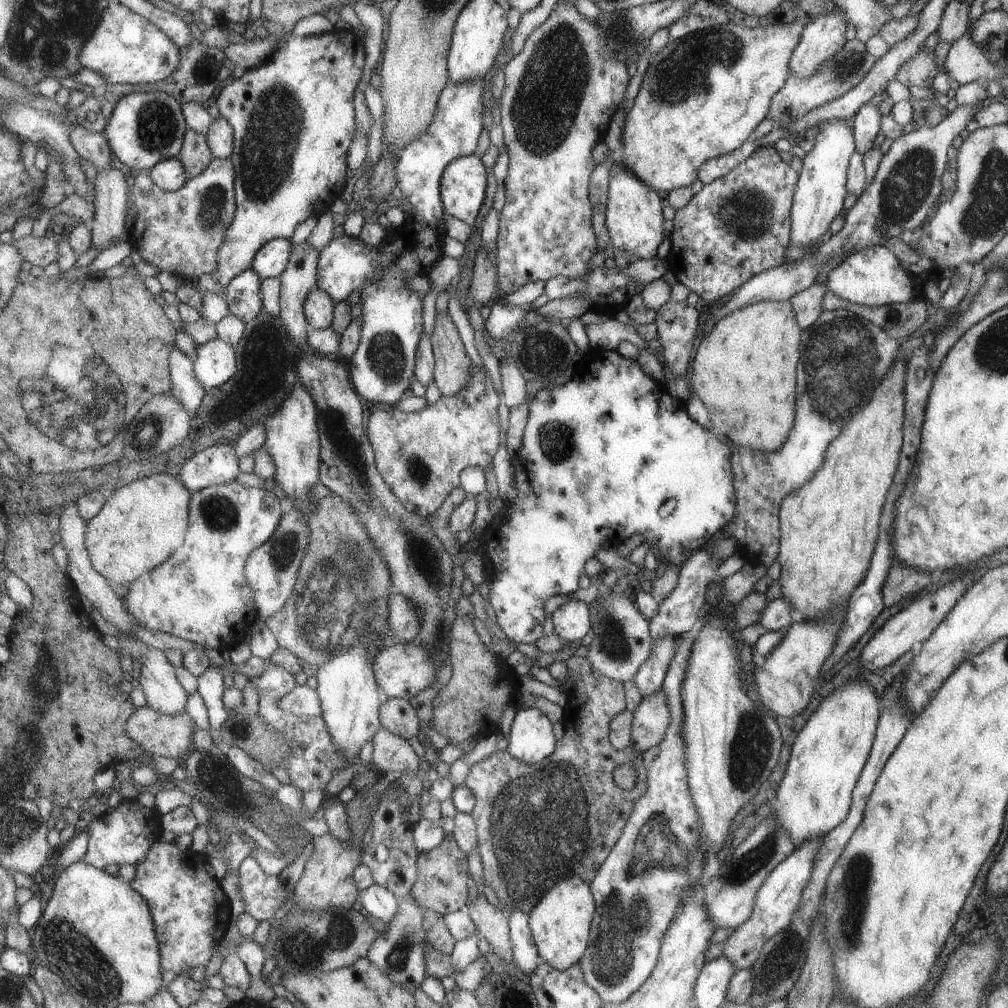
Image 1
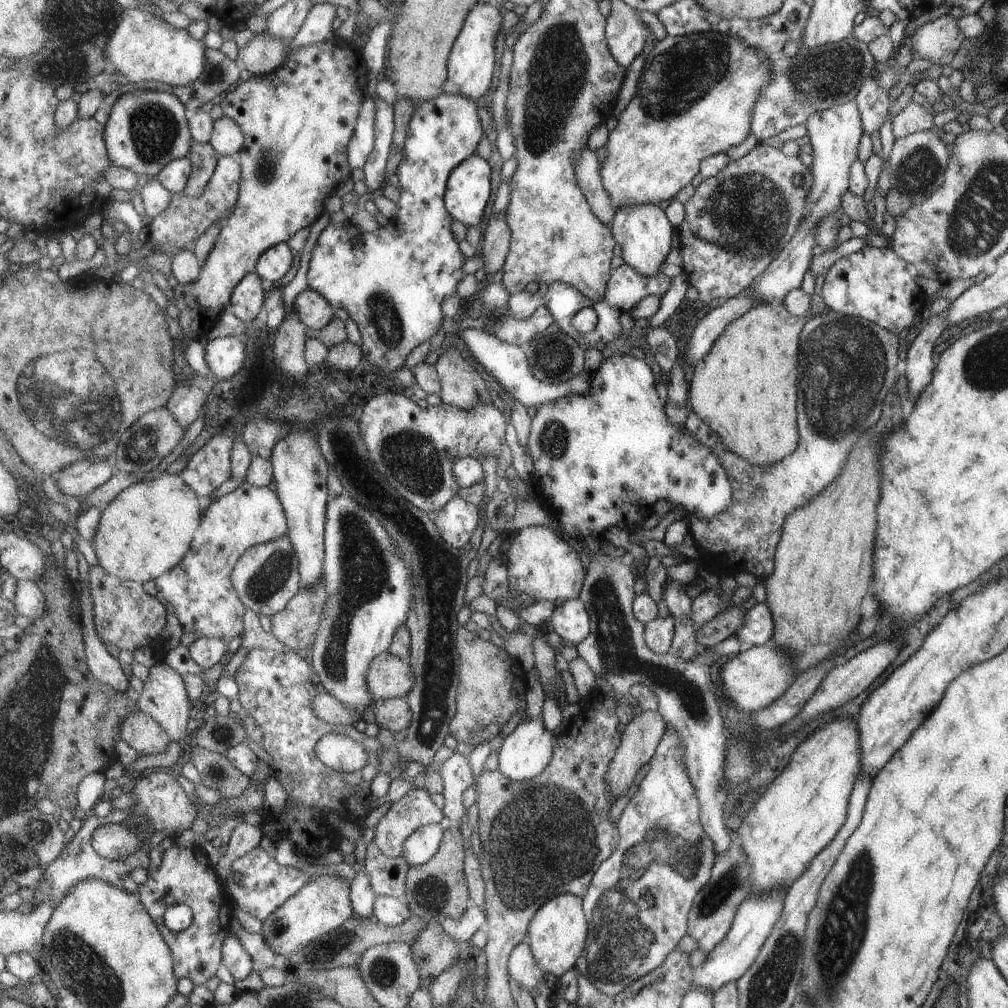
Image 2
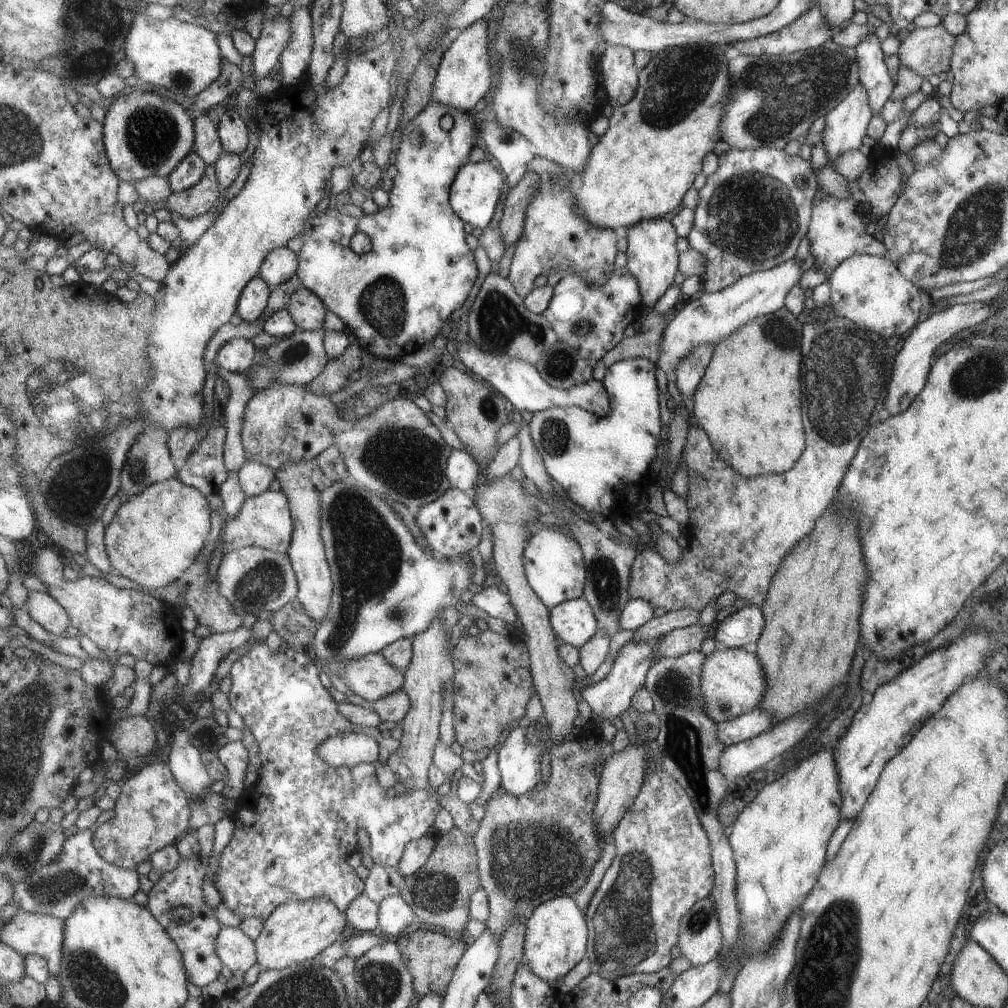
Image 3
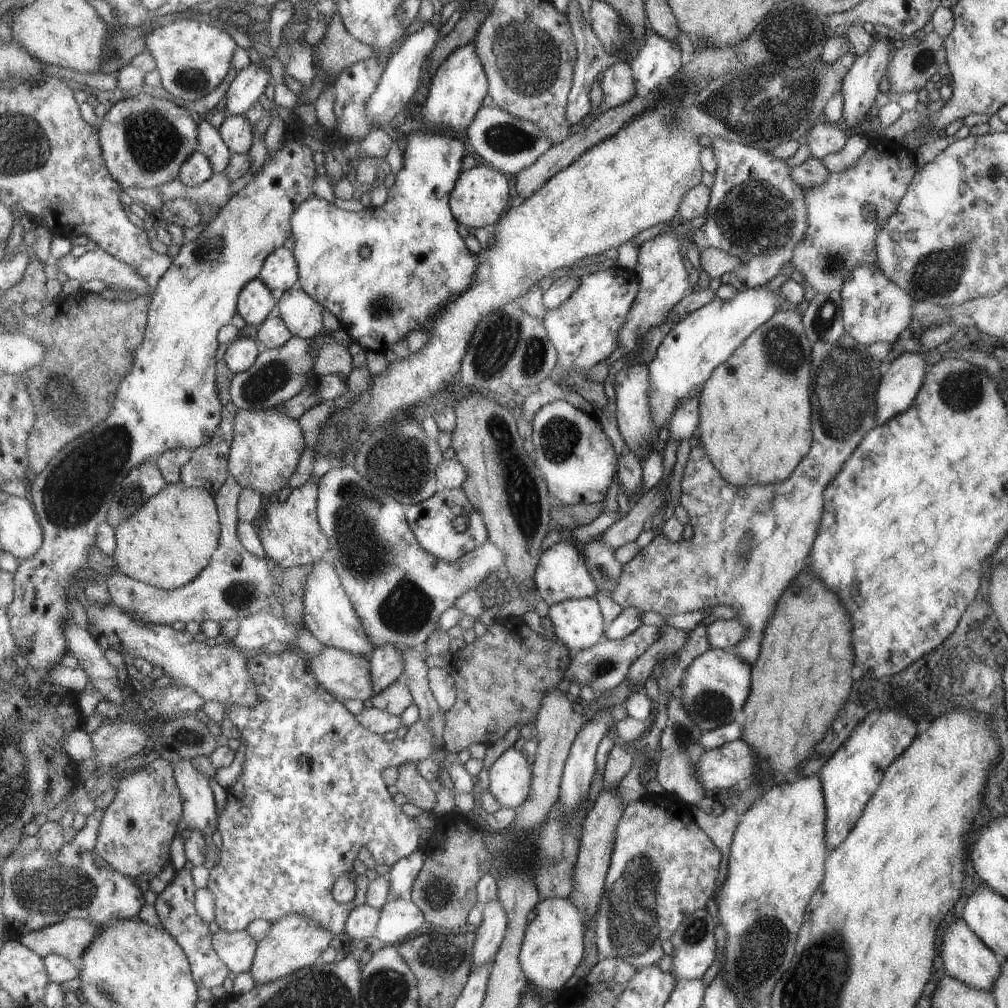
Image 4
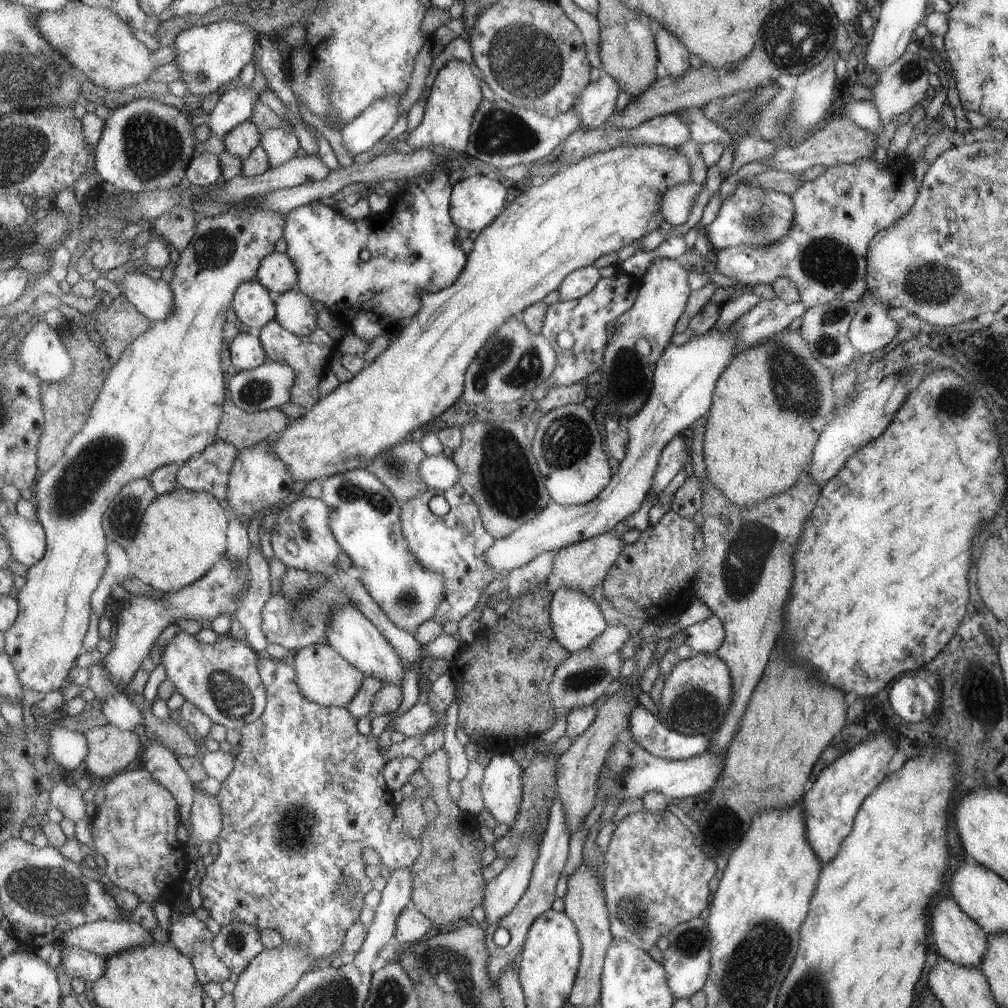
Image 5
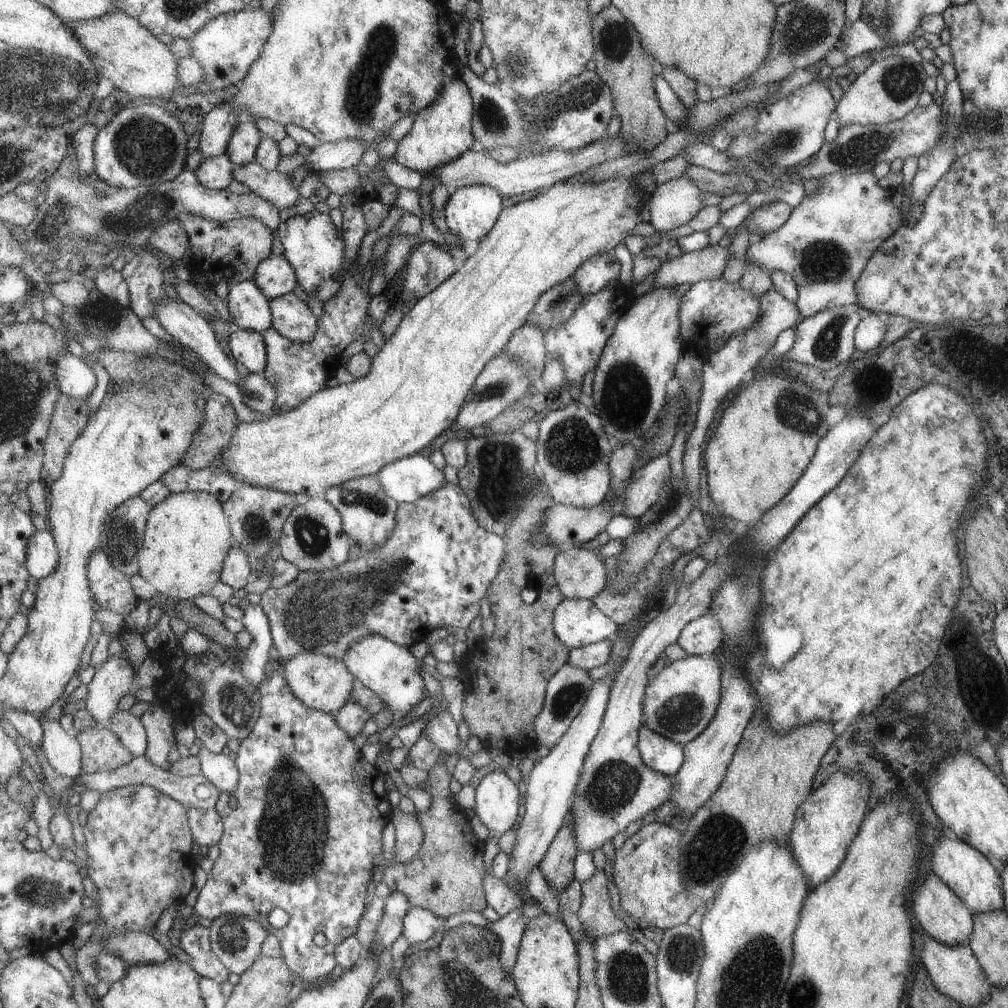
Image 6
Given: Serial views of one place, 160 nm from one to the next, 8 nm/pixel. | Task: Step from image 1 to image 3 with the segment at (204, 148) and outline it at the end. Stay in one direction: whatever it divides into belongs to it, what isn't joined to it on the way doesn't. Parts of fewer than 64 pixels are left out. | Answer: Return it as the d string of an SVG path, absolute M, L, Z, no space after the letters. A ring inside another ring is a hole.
M207 165L205 174L191 188L174 192L167 199L168 208L188 219L211 212L222 195L216 165Z

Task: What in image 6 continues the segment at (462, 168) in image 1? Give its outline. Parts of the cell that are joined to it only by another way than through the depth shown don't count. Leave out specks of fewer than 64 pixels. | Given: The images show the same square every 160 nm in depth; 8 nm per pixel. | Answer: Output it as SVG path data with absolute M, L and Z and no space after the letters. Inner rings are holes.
M467 185L453 190L445 204L444 216L448 228L459 239L479 243L492 231L503 208L502 194L491 185Z

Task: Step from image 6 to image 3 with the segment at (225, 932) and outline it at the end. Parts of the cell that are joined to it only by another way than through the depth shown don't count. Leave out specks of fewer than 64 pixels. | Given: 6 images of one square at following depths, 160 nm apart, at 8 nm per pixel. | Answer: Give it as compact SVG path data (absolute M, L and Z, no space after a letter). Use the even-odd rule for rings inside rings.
M224 926L216 940L216 951L232 973L226 984L229 993L245 986L247 970L258 963L256 941L240 926Z

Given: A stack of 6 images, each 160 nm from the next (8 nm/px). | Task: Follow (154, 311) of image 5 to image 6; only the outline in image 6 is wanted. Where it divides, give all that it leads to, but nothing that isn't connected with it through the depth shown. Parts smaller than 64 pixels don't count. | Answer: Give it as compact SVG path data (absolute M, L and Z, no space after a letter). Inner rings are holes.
M170 293L166 299L163 299L156 306L156 319L175 338L175 342L181 345L185 344L201 356L203 362L211 368L213 373L236 385L242 383L245 375L240 373L234 358L223 352L220 342L217 342L217 338L215 338L215 332L213 332L211 324L203 318L203 313L197 312L195 308L191 308L189 304Z

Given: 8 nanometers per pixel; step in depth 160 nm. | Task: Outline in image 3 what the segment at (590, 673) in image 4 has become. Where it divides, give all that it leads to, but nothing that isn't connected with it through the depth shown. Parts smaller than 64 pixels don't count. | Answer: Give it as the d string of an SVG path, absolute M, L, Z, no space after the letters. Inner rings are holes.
M685 607L678 611L669 611L660 617L653 617L635 631L632 640L646 641L661 638L672 630L694 625L698 622L699 613L700 611Z

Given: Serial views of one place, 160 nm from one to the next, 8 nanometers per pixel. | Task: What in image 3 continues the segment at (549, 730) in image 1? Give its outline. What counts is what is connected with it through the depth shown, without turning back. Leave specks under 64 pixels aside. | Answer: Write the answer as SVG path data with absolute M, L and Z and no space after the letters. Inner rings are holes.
M527 727L514 728L507 736L506 741L498 747L498 768L501 774L501 786L505 787L507 791L515 796L524 795L526 792L533 790L539 783L542 782L543 772L541 772L541 748L543 748L543 740L540 746L529 745L527 740Z

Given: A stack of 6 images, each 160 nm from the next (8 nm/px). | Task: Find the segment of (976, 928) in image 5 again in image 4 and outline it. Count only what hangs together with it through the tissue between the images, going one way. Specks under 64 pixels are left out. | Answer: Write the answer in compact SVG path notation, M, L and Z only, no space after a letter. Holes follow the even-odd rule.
M958 919L943 932L940 957L947 976L961 981L963 984L990 992L993 983L1000 975L1000 961L994 952L965 924L963 919Z

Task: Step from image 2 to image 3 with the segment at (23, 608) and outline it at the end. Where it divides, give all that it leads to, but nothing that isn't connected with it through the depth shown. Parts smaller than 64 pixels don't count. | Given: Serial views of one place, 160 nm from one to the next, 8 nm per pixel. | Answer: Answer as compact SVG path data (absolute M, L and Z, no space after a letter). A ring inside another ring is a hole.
M30 592L25 608L52 637L61 636L72 624L68 610L49 592Z

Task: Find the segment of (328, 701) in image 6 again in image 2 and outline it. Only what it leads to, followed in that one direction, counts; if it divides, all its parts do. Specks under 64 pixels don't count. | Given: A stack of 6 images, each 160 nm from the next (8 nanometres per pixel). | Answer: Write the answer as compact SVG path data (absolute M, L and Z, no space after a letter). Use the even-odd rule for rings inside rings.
M391 651L376 656L370 664L368 672L368 687L375 700L407 697L416 683L416 676L411 660L395 656Z

